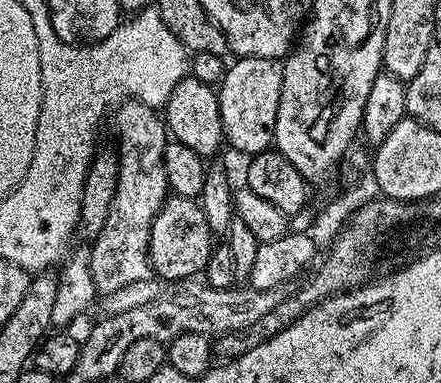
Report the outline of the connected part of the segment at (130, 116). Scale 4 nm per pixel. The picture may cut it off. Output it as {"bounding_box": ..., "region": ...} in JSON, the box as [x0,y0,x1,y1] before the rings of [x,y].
{"bounding_box":[86,100,170,296],"region":[[[125,100],[120,103],[119,106],[115,107],[114,118],[116,114],[116,145],[114,150],[119,155],[120,167],[118,168],[118,184],[117,192],[114,193],[114,200],[112,207],[110,208],[110,216],[106,220],[106,228],[102,228],[102,232],[97,238],[91,243],[92,255],[87,255],[86,261],[88,264],[88,271],[90,276],[94,280],[96,285],[97,295],[103,296],[106,294],[113,294],[118,292],[122,288],[126,288],[130,284],[138,284],[139,282],[149,281],[150,278],[150,263],[148,260],[148,237],[150,236],[150,228],[152,222],[156,218],[156,214],[164,206],[164,199],[169,197],[170,191],[168,188],[168,181],[166,180],[166,168],[164,167],[164,150],[168,147],[170,138],[166,133],[166,123],[159,113],[153,107],[142,104],[135,100]]]}

